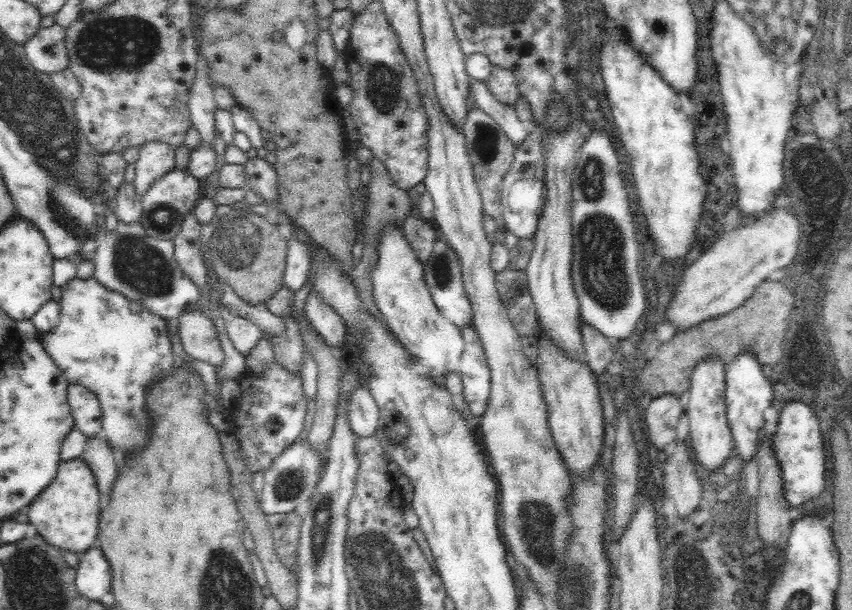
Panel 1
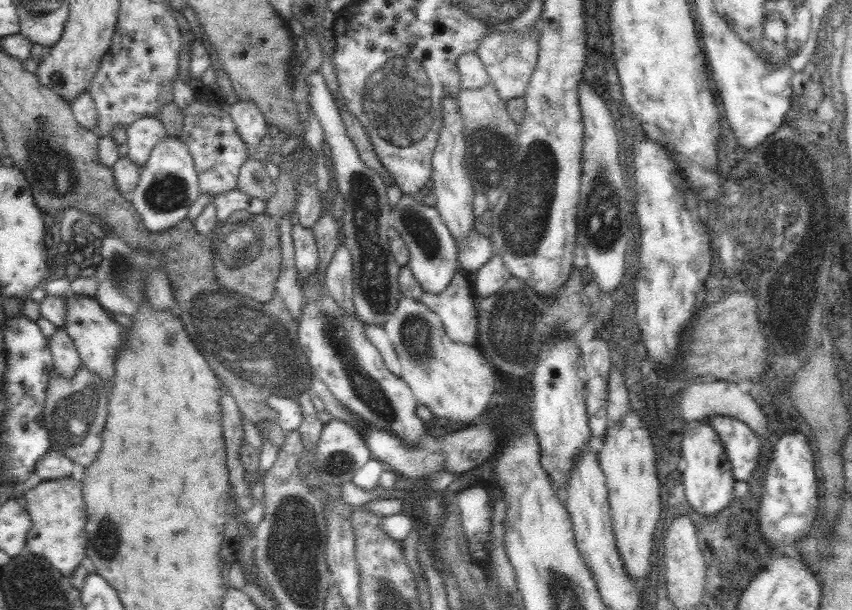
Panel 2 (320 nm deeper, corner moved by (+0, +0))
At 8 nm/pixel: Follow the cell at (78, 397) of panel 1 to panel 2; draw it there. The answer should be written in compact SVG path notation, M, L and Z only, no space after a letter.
M62 326L57 327L48 341L55 372L58 372L58 375L62 375L64 378L72 378L82 364L73 340Z

